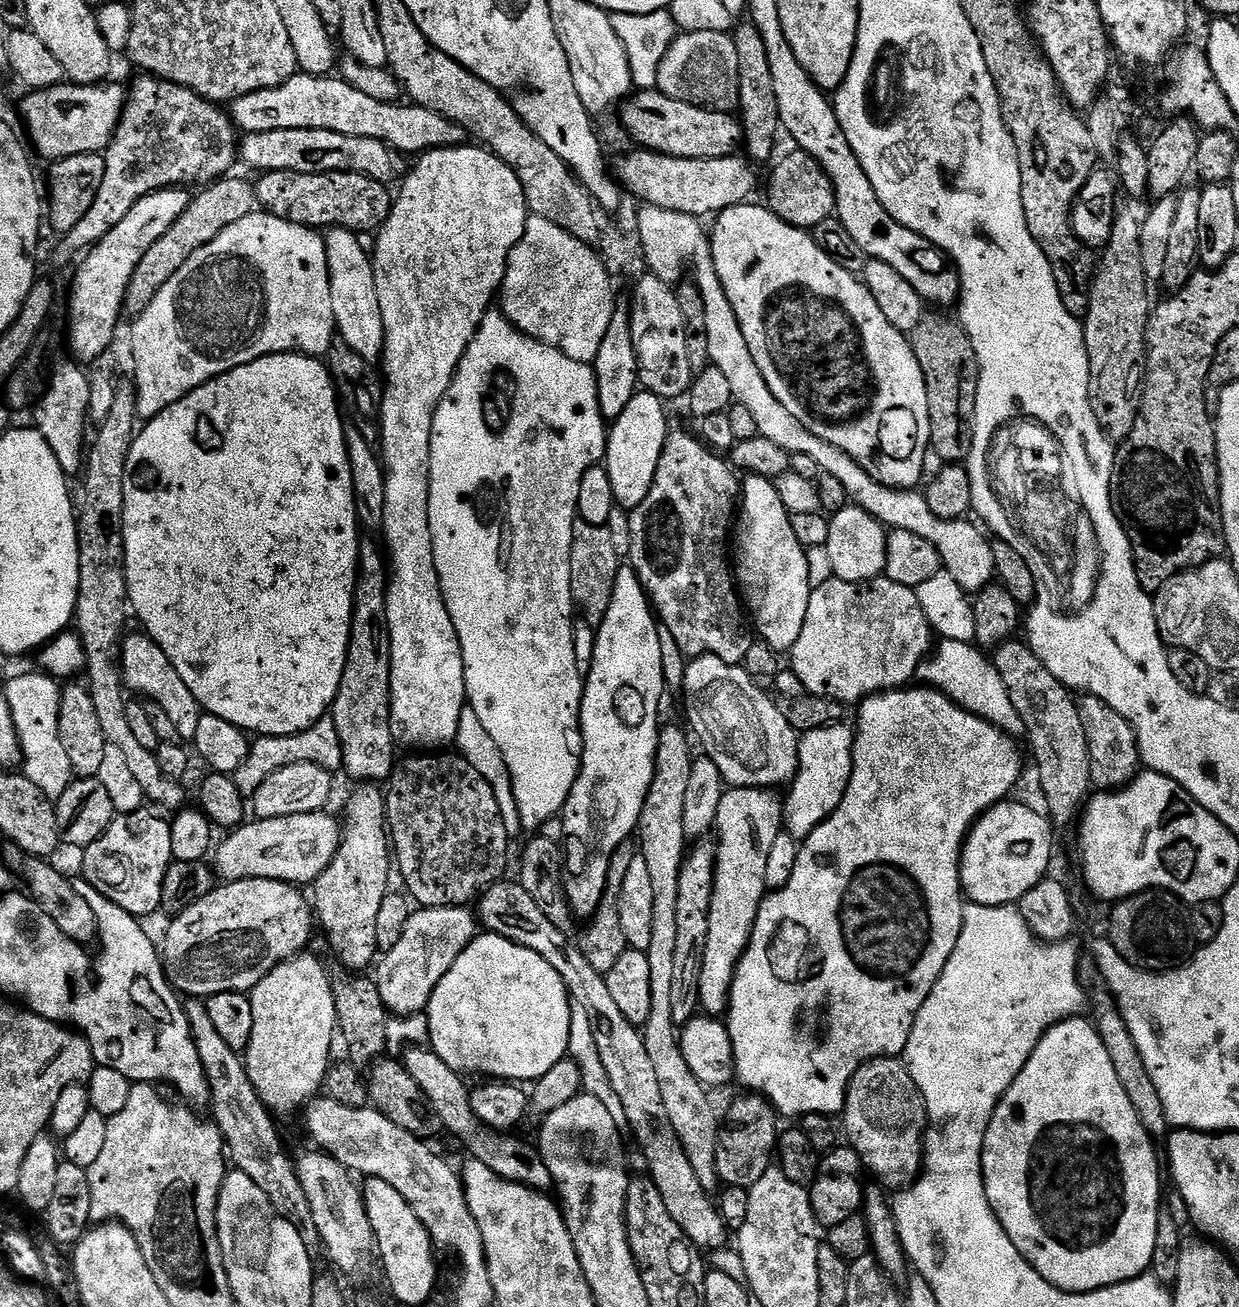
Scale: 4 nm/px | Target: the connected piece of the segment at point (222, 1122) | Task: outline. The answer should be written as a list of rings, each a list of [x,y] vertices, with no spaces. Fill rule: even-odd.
[[[188,998],[183,1001],[184,1013],[192,1031],[192,1037],[198,1050],[198,1058],[202,1058],[202,1070],[208,1079],[208,1095],[210,1097],[211,1119],[220,1133],[224,1135],[227,1155],[235,1167],[246,1178],[251,1178],[262,1189],[262,1194],[270,1198],[270,1202],[298,1230],[306,1252],[314,1260],[323,1257],[323,1242],[314,1226],[314,1210],[310,1210],[310,1202],[306,1202],[306,1190],[302,1190],[302,1182],[298,1182],[296,1161],[284,1149],[284,1140],[276,1129],[273,1113],[262,1102],[262,1098],[254,1090],[248,1077],[248,1065],[241,1053],[230,1050],[228,1043],[218,1034],[214,1021],[208,1013],[208,1005],[203,999]]]

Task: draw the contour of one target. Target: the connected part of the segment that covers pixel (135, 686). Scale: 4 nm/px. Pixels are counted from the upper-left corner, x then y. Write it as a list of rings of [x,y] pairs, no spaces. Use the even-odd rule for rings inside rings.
[[[139,634],[140,636],[123,637],[120,646],[120,674],[124,678],[125,689],[144,700],[153,700],[162,710],[166,710],[166,718],[174,722],[181,741],[192,742],[196,739],[198,722],[202,715],[200,703],[190,694],[190,686],[182,682],[182,674],[174,670],[170,658],[166,658],[164,651],[153,642],[151,636]]]

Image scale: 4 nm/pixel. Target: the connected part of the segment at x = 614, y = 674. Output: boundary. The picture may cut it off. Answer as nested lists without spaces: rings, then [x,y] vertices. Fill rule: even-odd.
[[[622,566],[618,570],[618,578],[614,582],[614,598],[610,598],[610,610],[606,612],[606,618],[595,629],[596,645],[592,648],[592,669],[587,669],[584,681],[584,697],[582,698],[582,710],[580,711],[580,729],[584,739],[584,753],[580,759],[580,773],[570,790],[570,798],[564,804],[562,821],[564,820],[564,840],[562,839],[562,852],[566,857],[566,872],[572,875],[572,881],[567,881],[566,896],[568,892],[568,904],[580,916],[592,916],[600,908],[600,903],[606,899],[608,891],[608,871],[612,868],[612,855],[622,846],[624,840],[629,839],[637,831],[640,823],[640,815],[646,802],[646,794],[650,790],[650,782],[656,773],[656,751],[658,750],[658,738],[662,727],[660,720],[660,703],[664,700],[666,685],[664,671],[662,670],[662,642],[658,638],[660,624],[658,617],[648,599],[648,593],[644,591],[644,584],[640,575],[631,566]]]

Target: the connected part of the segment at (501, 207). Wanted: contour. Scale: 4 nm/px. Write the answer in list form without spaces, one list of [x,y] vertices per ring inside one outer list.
[[[437,146],[421,155],[420,160],[416,164],[416,169],[408,176],[408,181],[404,184],[404,189],[400,192],[400,197],[396,196],[392,205],[392,212],[389,214],[389,218],[382,227],[379,229],[380,237],[376,240],[376,252],[374,248],[374,255],[372,256],[372,265],[374,266],[374,278],[376,279],[376,285],[378,286],[378,302],[382,306],[382,320],[384,322],[384,355],[382,357],[382,365],[384,364],[384,374],[382,373],[382,385],[383,385],[383,400],[381,402],[381,408],[378,413],[378,423],[380,426],[380,436],[382,439],[382,447],[384,446],[384,452],[382,448],[382,463],[384,465],[384,485],[386,486],[386,498],[384,499],[384,511],[382,513],[382,519],[384,519],[384,540],[383,543],[386,545],[386,563],[390,569],[390,575],[388,577],[388,601],[386,602],[386,618],[388,619],[388,633],[390,634],[390,650],[392,651],[392,669],[390,670],[390,686],[392,687],[392,709],[390,710],[390,722],[392,723],[392,738],[396,741],[397,745],[403,746],[404,744],[408,747],[408,750],[444,750],[449,747],[448,744],[451,740],[455,741],[460,735],[460,719],[464,713],[466,707],[466,693],[464,691],[464,663],[462,662],[462,646],[458,642],[458,630],[454,630],[454,618],[450,618],[450,610],[446,606],[444,601],[444,587],[440,584],[440,572],[436,568],[434,562],[434,542],[432,541],[432,535],[430,534],[430,438],[432,437],[432,427],[434,426],[434,414],[438,410],[438,406],[442,402],[442,398],[448,395],[452,380],[456,376],[458,366],[462,362],[462,358],[466,354],[470,342],[477,339],[478,333],[476,332],[480,328],[480,323],[484,320],[484,315],[488,312],[488,307],[492,304],[492,299],[497,299],[498,293],[503,289],[504,286],[504,275],[508,270],[508,259],[510,254],[516,246],[518,246],[520,240],[524,236],[524,231],[528,226],[528,220],[530,217],[530,209],[528,206],[528,199],[524,196],[524,187],[520,179],[516,177],[516,172],[509,164],[504,163],[503,160],[491,152],[487,147],[476,146],[480,148],[468,148],[469,146]]]

